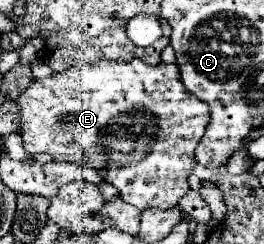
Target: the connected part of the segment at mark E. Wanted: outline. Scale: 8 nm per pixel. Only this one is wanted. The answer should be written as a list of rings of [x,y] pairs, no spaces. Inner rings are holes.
[[[98,60],[94,66],[70,68],[70,70],[52,74],[52,76],[48,76],[48,78],[44,78],[44,80],[32,80],[32,84],[28,86],[28,90],[24,90],[24,94],[20,94],[20,98],[16,100],[18,106],[20,106],[20,118],[22,118],[20,134],[22,134],[22,138],[24,138],[24,150],[26,150],[28,154],[32,154],[32,156],[34,156],[34,154],[40,154],[40,152],[46,152],[46,154],[50,154],[50,156],[52,156],[54,160],[58,160],[58,162],[76,162],[76,164],[88,162],[88,166],[100,170],[100,174],[104,174],[104,178],[108,178],[108,182],[114,184],[114,186],[120,190],[120,196],[122,196],[124,202],[136,206],[138,210],[144,210],[144,208],[170,210],[170,208],[174,208],[174,206],[180,202],[180,198],[190,190],[188,178],[192,176],[192,168],[194,168],[194,148],[196,148],[198,142],[202,140],[204,130],[206,130],[206,126],[208,126],[208,122],[210,122],[210,108],[208,108],[208,104],[202,102],[202,100],[198,100],[194,94],[190,94],[190,92],[184,88],[184,84],[182,84],[182,90],[184,90],[182,112],[178,114],[178,112],[174,112],[174,110],[170,110],[170,108],[164,108],[164,106],[170,106],[168,102],[174,102],[174,100],[170,100],[168,96],[164,98],[164,92],[162,92],[162,96],[158,96],[158,94],[156,94],[156,88],[158,88],[158,90],[176,90],[176,86],[180,86],[180,72],[176,72],[174,64],[164,64],[164,62],[162,62],[162,64],[158,64],[158,66],[148,66],[148,64],[140,62],[140,60],[132,60],[132,62]],[[136,112],[144,112],[144,114],[152,114],[152,116],[154,116],[154,126],[156,126],[156,130],[152,132],[152,146],[140,146],[140,148],[134,148],[134,146],[132,146],[132,148],[126,148],[126,138],[116,138],[116,136],[110,136],[110,132],[108,132],[108,128],[116,124],[116,116],[118,116],[118,114],[136,114]]]

